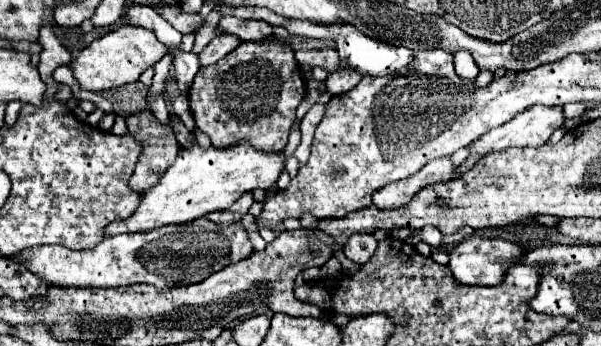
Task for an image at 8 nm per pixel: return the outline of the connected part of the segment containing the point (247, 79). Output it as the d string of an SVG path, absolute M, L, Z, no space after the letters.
M246 41L216 65L200 67L188 101L196 127L210 137L214 147L226 149L246 139L260 151L282 151L304 95L306 83L290 47Z

